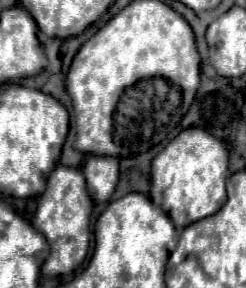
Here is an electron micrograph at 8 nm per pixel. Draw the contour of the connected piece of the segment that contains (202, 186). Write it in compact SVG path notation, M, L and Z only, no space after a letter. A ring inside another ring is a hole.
M188 127L154 157L150 199L156 207L166 211L176 223L176 229L182 231L184 227L214 215L226 203L226 177L228 151L224 143L200 127Z

